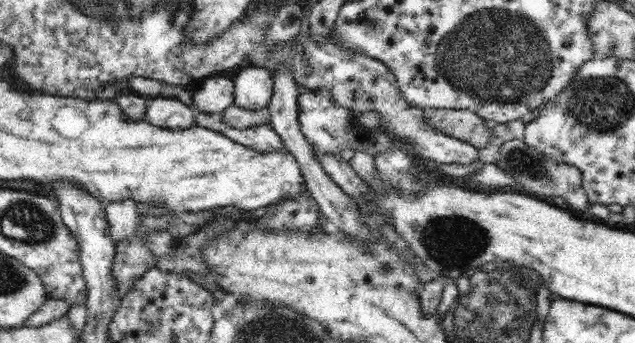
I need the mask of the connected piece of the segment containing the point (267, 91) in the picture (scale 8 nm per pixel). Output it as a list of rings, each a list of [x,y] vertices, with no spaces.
[[[248,66],[235,79],[235,102],[258,109],[269,105],[274,93],[275,75],[260,66]]]

